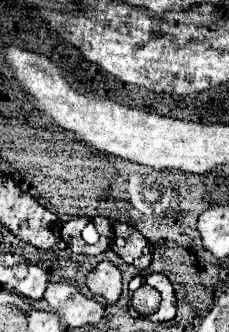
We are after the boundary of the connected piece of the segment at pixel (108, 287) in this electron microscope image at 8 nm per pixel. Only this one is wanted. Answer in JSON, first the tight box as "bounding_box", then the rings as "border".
{"bounding_box":[86,260,122,304],"border":[[[102,260],[88,276],[86,276],[86,286],[92,294],[106,298],[110,304],[114,304],[120,298],[122,292],[122,276],[120,270],[108,262]]]}

